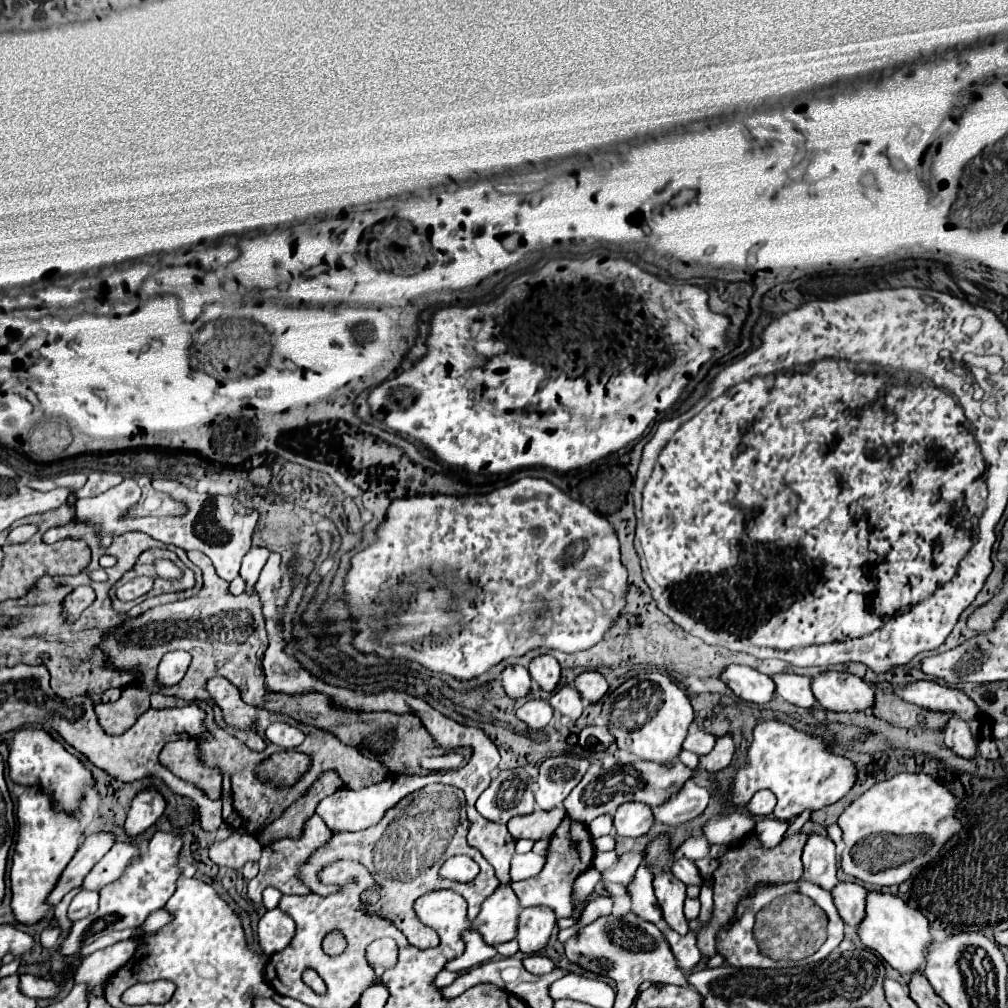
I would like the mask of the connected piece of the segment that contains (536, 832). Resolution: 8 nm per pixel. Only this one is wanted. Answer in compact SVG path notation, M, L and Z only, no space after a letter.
M556 807L550 811L534 811L530 815L514 817L508 821L508 831L514 839L552 839L554 831L566 817L564 807Z

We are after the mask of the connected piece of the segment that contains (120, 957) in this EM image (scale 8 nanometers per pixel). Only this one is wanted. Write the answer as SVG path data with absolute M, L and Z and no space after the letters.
M126 939L84 957L74 975L74 981L90 983L90 989L94 985L104 983L104 979L108 979L110 973L116 973L118 967L122 967L134 955L134 949L136 949L136 941Z

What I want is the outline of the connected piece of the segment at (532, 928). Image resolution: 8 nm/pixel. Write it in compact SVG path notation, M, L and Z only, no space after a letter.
M528 907L520 913L518 921L518 943L520 951L534 955L544 949L550 941L552 929L556 925L554 911L548 907Z

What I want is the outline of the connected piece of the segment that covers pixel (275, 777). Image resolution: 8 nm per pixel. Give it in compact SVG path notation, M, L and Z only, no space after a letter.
M282 751L258 765L256 773L259 779L270 779L280 786L290 786L298 782L311 763L306 755L298 755L294 751Z

